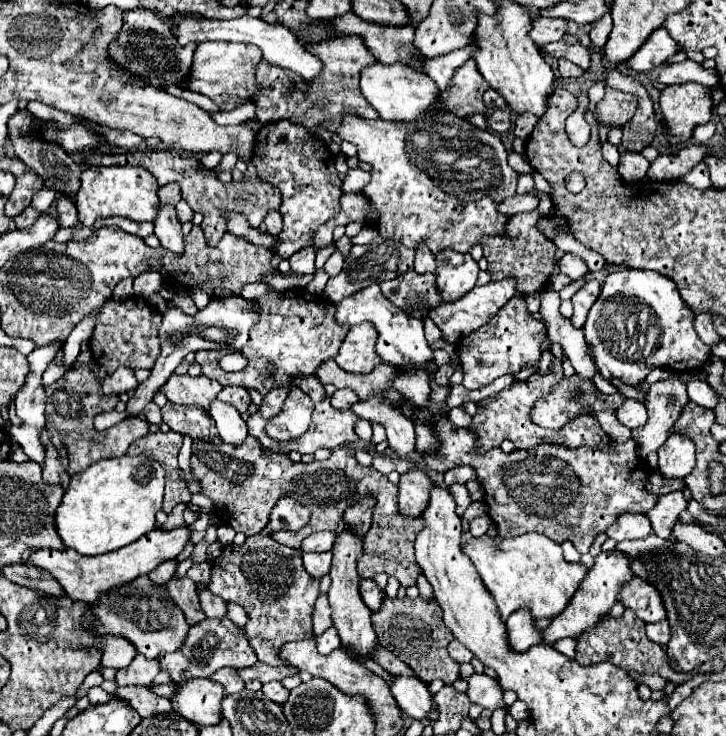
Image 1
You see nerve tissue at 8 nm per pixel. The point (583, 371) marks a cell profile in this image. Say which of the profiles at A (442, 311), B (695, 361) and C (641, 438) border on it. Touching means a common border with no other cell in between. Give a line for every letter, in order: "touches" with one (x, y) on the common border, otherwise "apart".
A: apart
B: touches (584, 335)
C: apart

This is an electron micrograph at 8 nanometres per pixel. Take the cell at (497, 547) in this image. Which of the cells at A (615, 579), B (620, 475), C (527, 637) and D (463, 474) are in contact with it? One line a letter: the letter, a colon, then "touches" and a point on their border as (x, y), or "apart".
A: touches (572, 597)
B: touches (531, 531)
C: touches (522, 608)
D: apart

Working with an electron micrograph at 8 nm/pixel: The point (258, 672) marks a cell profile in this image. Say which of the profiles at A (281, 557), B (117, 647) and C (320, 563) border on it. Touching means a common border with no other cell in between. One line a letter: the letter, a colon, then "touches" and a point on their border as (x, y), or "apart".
A: touches (272, 665)
B: apart
C: apart

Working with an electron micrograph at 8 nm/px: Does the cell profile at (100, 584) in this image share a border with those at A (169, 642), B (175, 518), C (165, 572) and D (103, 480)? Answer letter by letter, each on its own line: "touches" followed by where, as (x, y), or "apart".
A: touches (117, 586)
B: touches (170, 529)
C: touches (159, 564)
D: touches (110, 551)

